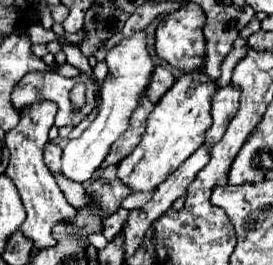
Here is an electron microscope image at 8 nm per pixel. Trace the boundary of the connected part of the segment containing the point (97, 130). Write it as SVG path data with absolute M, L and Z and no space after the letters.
M143 30L133 32L129 38L121 40L117 46L113 46L107 52L105 62L109 66L109 72L107 72L107 78L101 86L101 108L99 108L97 116L77 140L69 140L63 146L61 174L69 180L79 182L79 184L87 182L93 176L93 172L101 166L101 162L109 154L115 140L127 130L133 108L137 108L139 100L145 96L147 86L151 82L153 68L155 68L155 62L147 52L147 42L145 42L145 32Z

